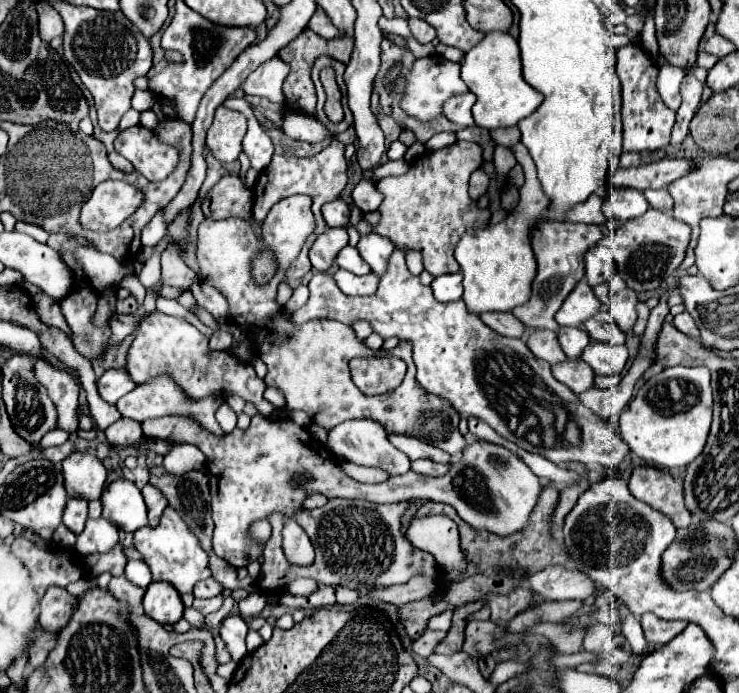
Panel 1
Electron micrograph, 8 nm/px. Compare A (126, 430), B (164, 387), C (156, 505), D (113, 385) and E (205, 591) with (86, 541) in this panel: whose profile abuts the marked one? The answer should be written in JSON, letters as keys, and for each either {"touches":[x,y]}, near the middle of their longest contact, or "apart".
{"A":"apart","B":"apart","C":"apart","D":"apart","E":"apart"}

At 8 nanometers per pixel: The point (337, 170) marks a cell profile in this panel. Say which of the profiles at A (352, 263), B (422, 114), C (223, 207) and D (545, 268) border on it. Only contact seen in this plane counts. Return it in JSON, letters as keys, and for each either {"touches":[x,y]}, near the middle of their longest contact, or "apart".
{"A":"apart","B":"apart","C":{"touches":[253,202]},"D":"apart"}

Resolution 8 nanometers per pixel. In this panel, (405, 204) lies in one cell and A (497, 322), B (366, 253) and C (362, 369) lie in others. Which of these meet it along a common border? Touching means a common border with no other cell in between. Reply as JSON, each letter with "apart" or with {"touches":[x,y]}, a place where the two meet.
{"A":"apart","B":{"touches":[384,236]},"C":"apart"}

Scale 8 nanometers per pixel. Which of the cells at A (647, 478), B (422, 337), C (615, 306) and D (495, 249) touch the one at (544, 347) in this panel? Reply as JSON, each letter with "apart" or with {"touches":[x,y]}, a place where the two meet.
{"A":"apart","B":{"touches":[534,354]},"C":"apart","D":"apart"}

